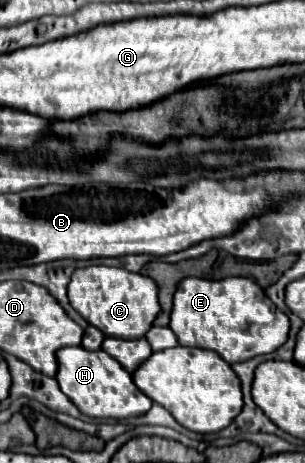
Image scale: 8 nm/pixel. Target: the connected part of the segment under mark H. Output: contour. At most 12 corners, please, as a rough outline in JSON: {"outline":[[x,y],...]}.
{"outline":[[58,351],[62,393],[88,417],[128,419],[152,399],[106,351]]}

